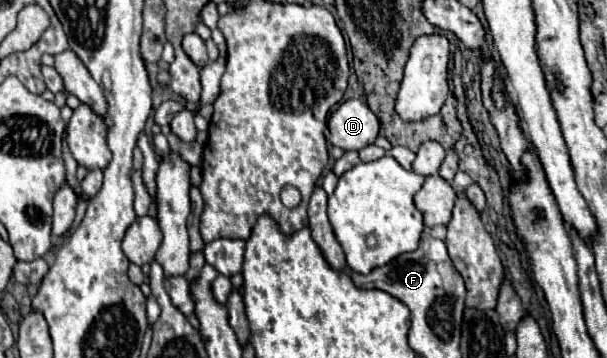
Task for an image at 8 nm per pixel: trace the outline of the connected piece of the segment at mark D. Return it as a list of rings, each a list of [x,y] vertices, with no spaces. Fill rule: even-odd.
[[[347,99],[329,117],[331,143],[345,151],[359,151],[375,143],[379,135],[379,119],[359,99]]]

